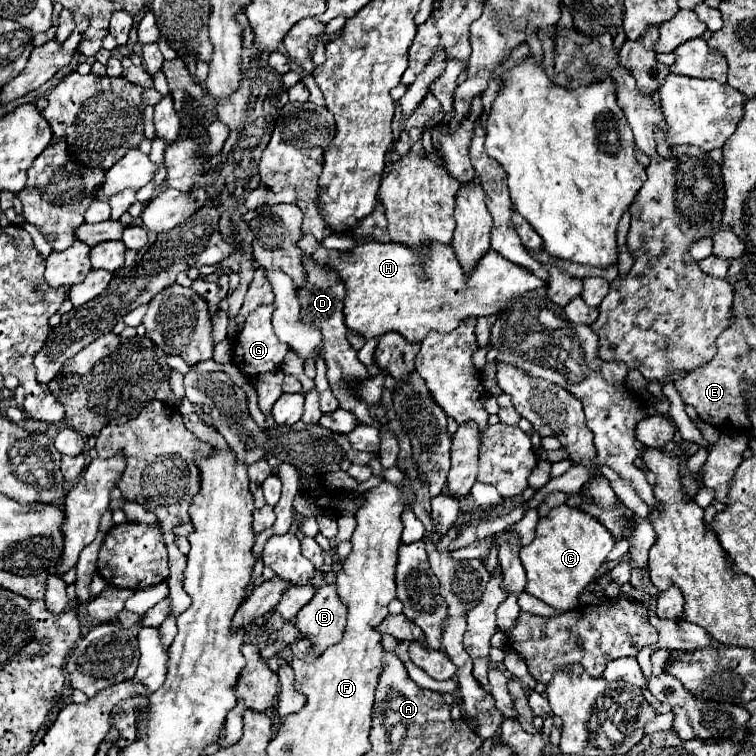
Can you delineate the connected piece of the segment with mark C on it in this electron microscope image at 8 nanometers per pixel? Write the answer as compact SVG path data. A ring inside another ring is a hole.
M567 505L551 509L547 517L539 519L535 539L521 549L521 563L527 573L525 593L559 611L577 607L581 591L595 579L613 545L615 539L605 531L605 525L581 509L571 509Z

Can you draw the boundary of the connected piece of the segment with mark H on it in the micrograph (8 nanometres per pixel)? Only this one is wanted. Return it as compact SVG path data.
M371 241L347 253L331 251L335 259L325 265L331 265L347 287L345 323L365 339L397 331L409 343L419 343L433 329L449 333L469 315L497 315L511 299L543 287L537 275L525 271L525 267L513 265L493 249L475 263L469 275L463 271L453 247L443 243L409 247L393 241Z

